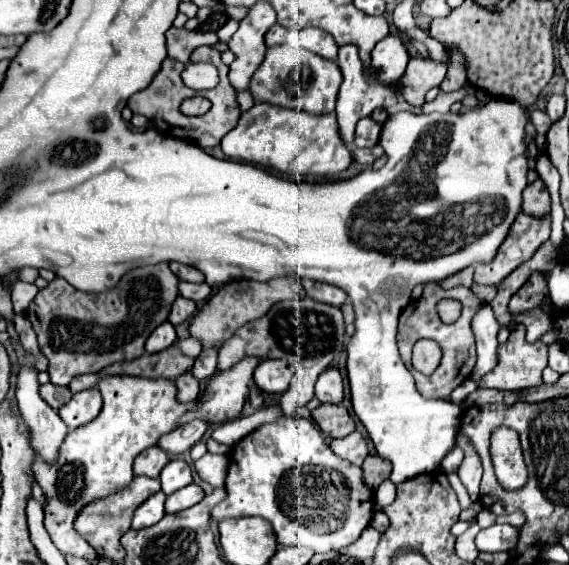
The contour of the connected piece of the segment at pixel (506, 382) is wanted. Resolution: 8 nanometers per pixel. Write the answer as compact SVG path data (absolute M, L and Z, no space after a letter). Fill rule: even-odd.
M516 324L510 330L508 340L504 344L500 344L498 352L500 352L500 364L496 366L496 370L488 372L482 378L482 382L478 384L480 388L524 390L524 388L532 388L532 386L540 386L542 384L542 370L548 364L548 346L544 342L536 342L536 344L526 342L526 326L524 324Z

